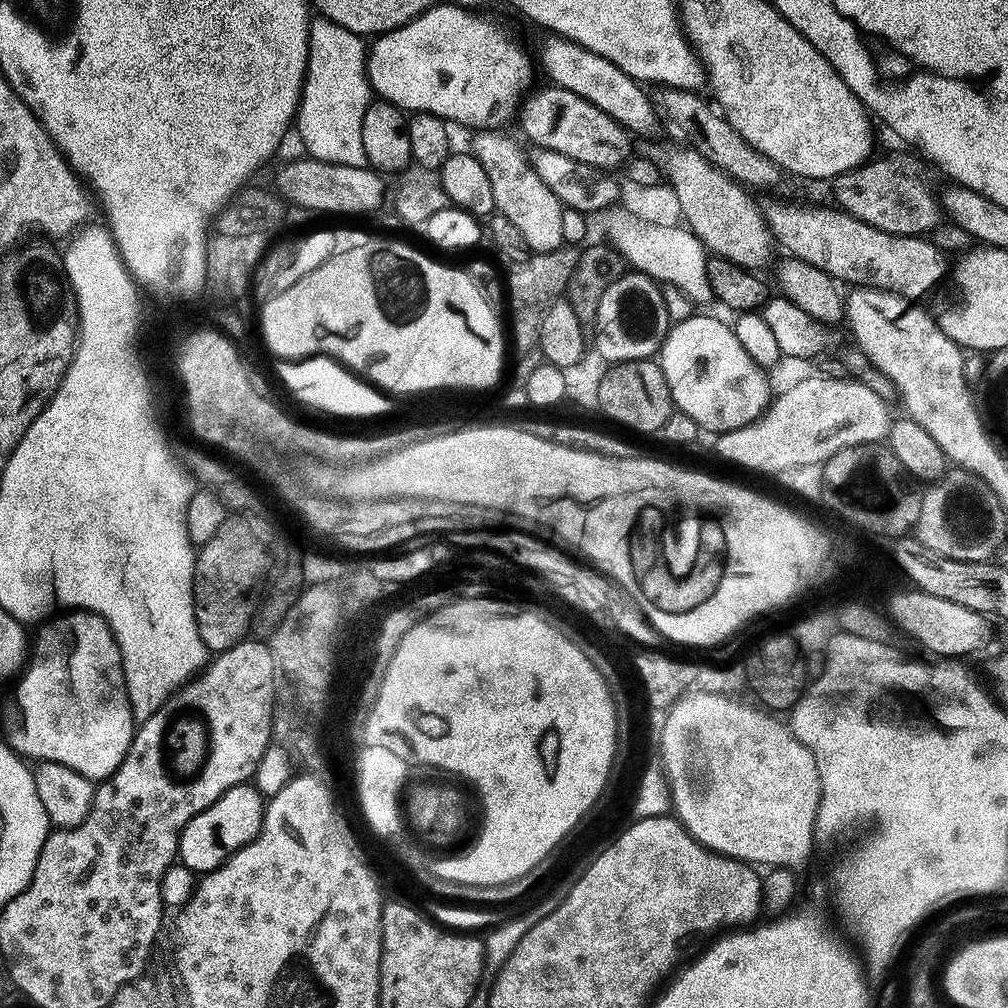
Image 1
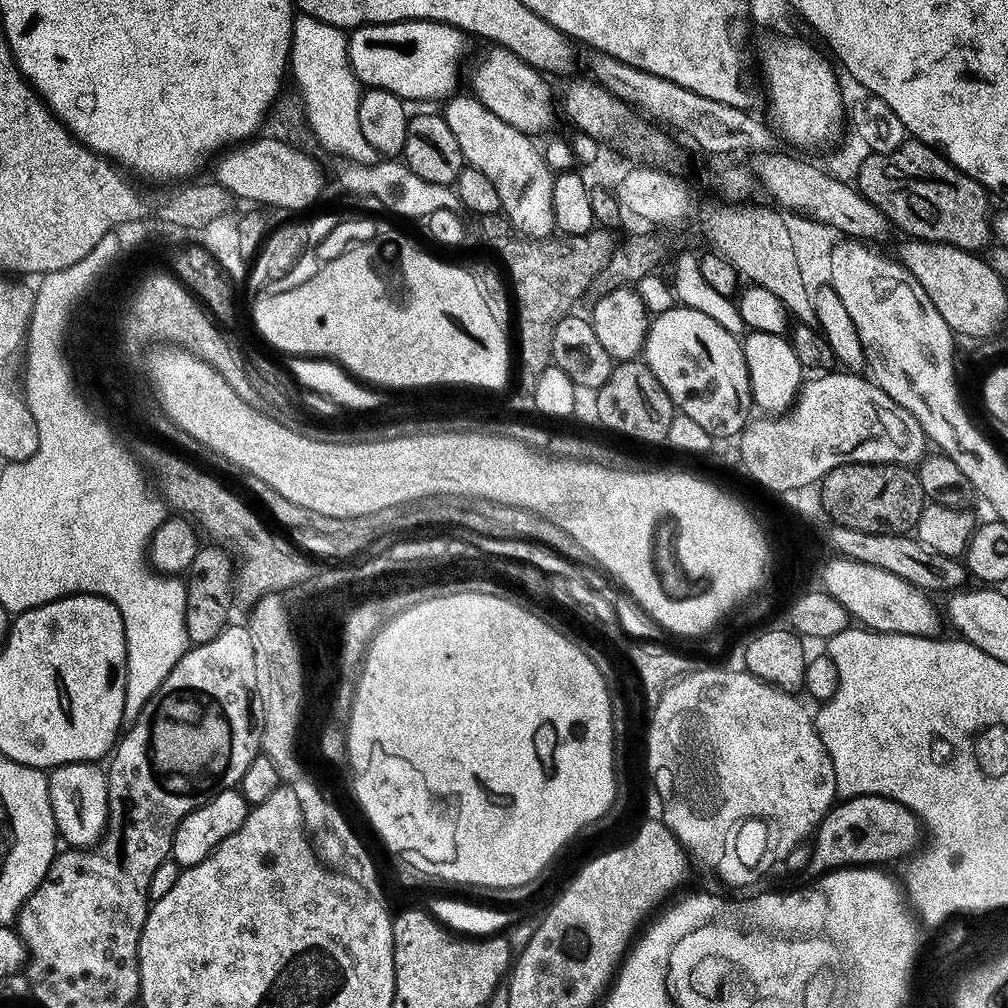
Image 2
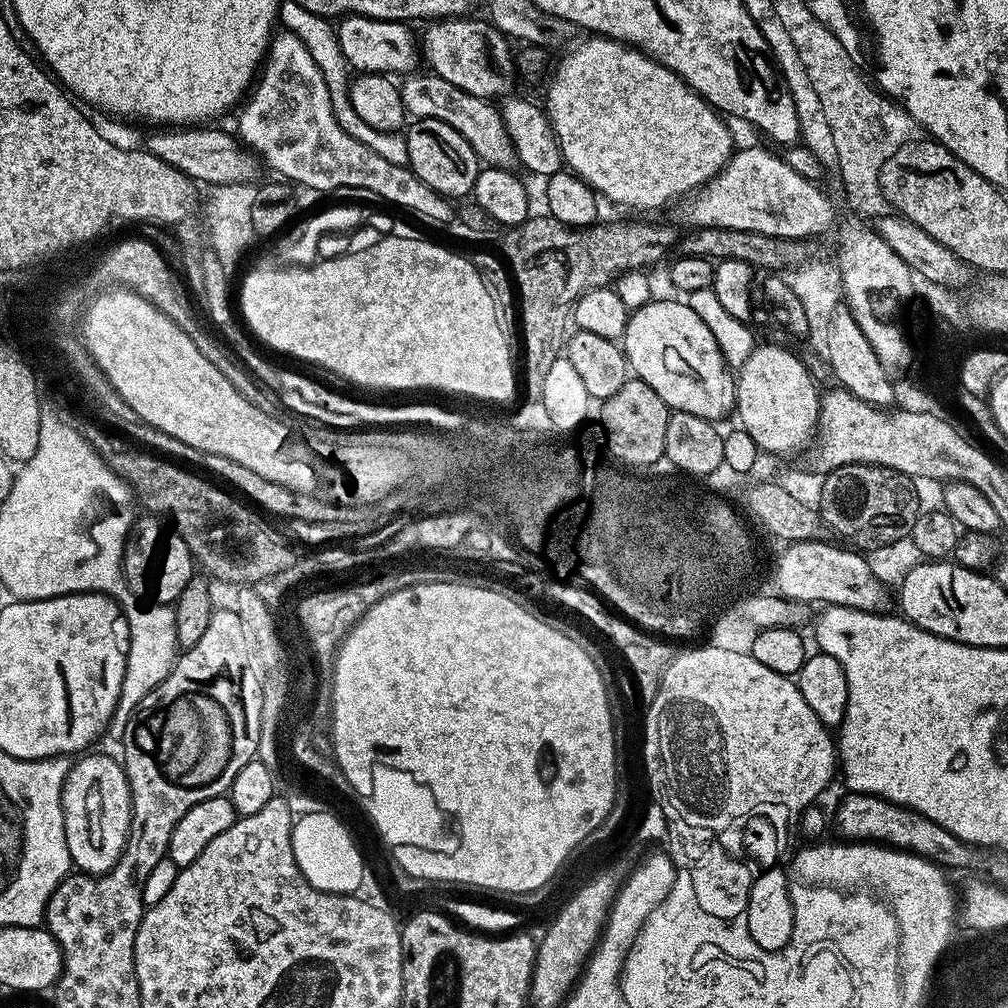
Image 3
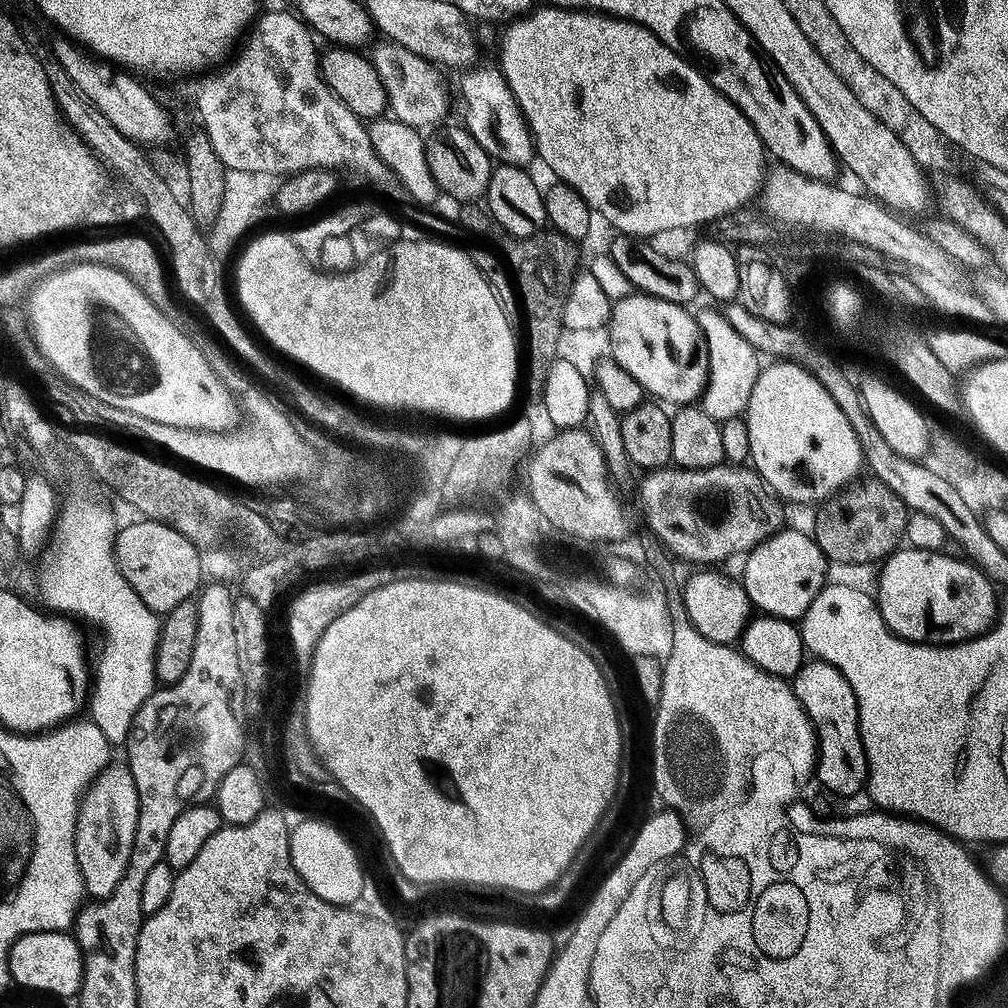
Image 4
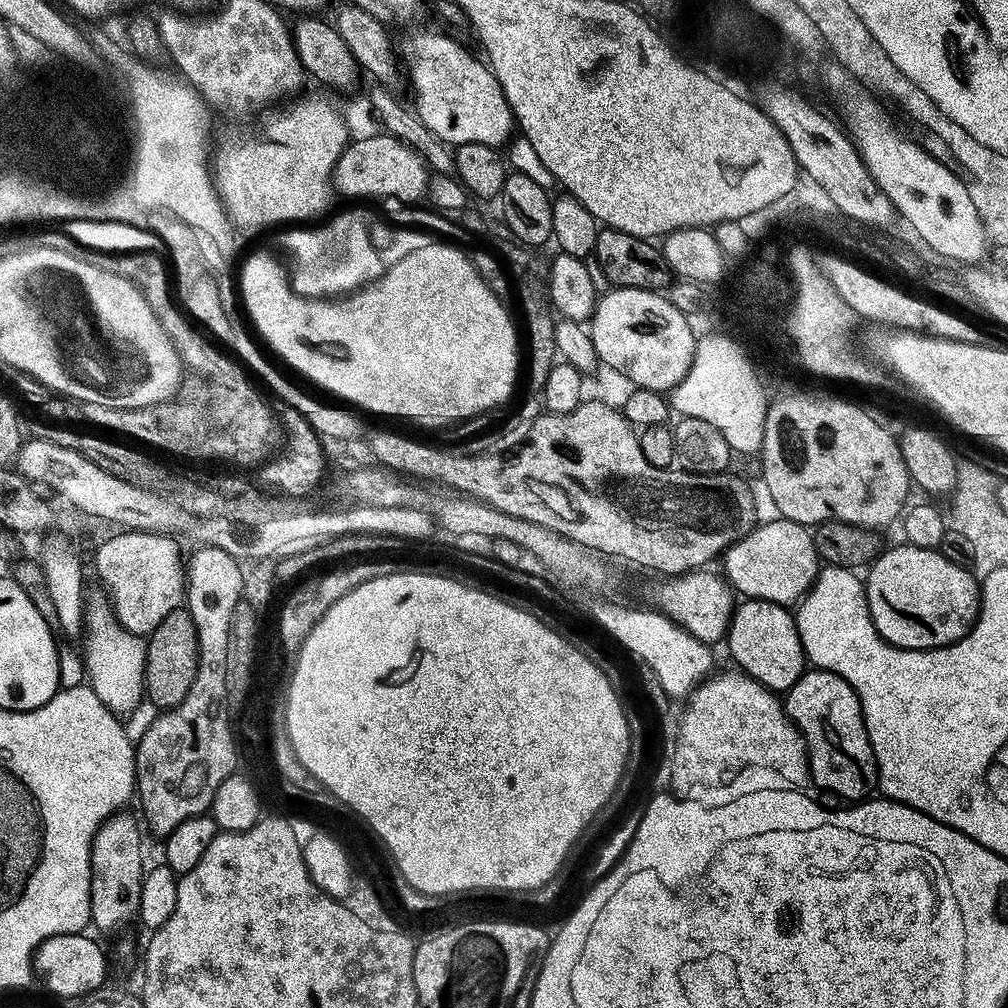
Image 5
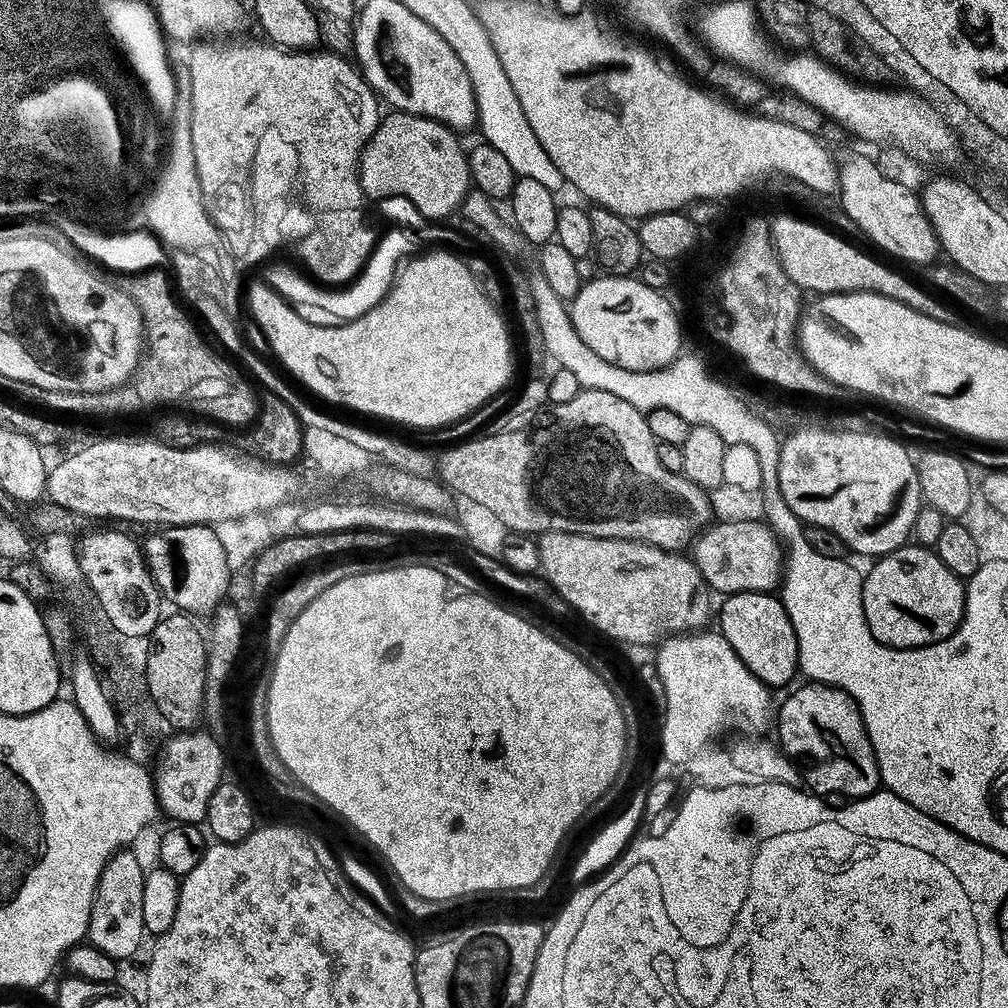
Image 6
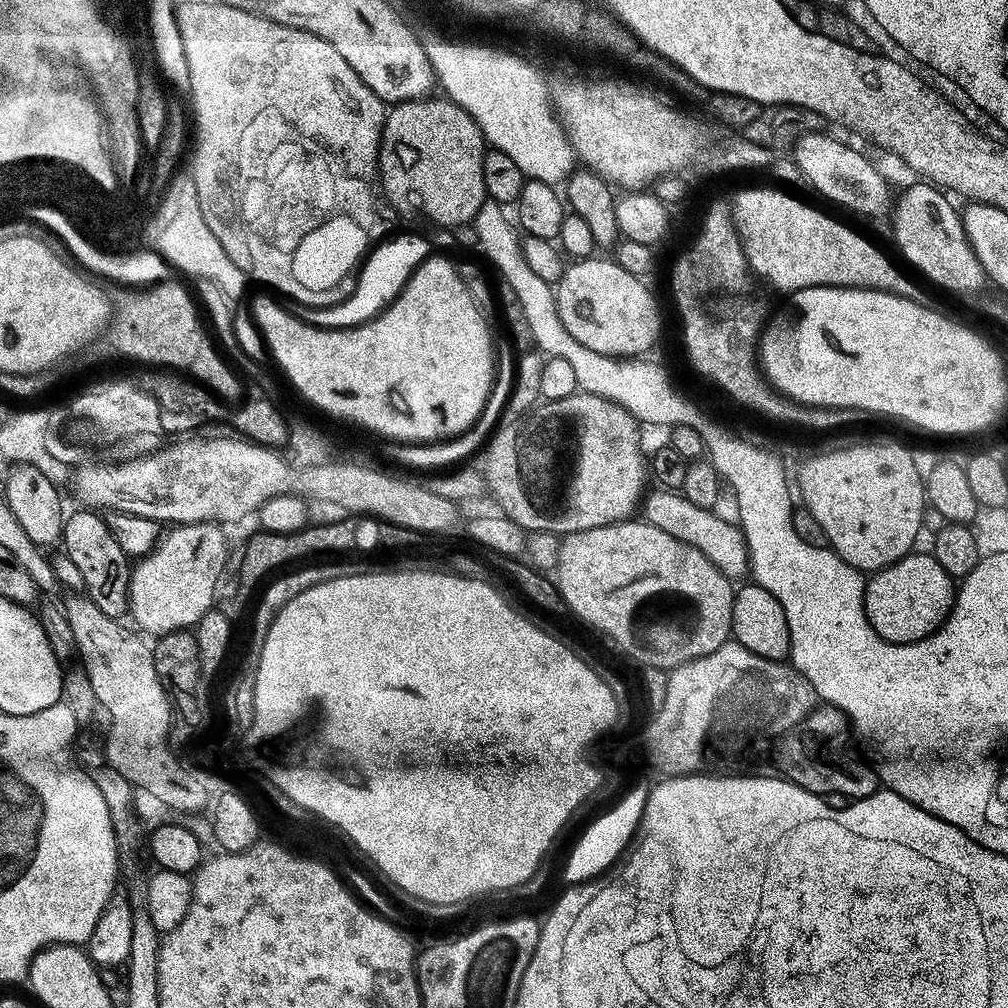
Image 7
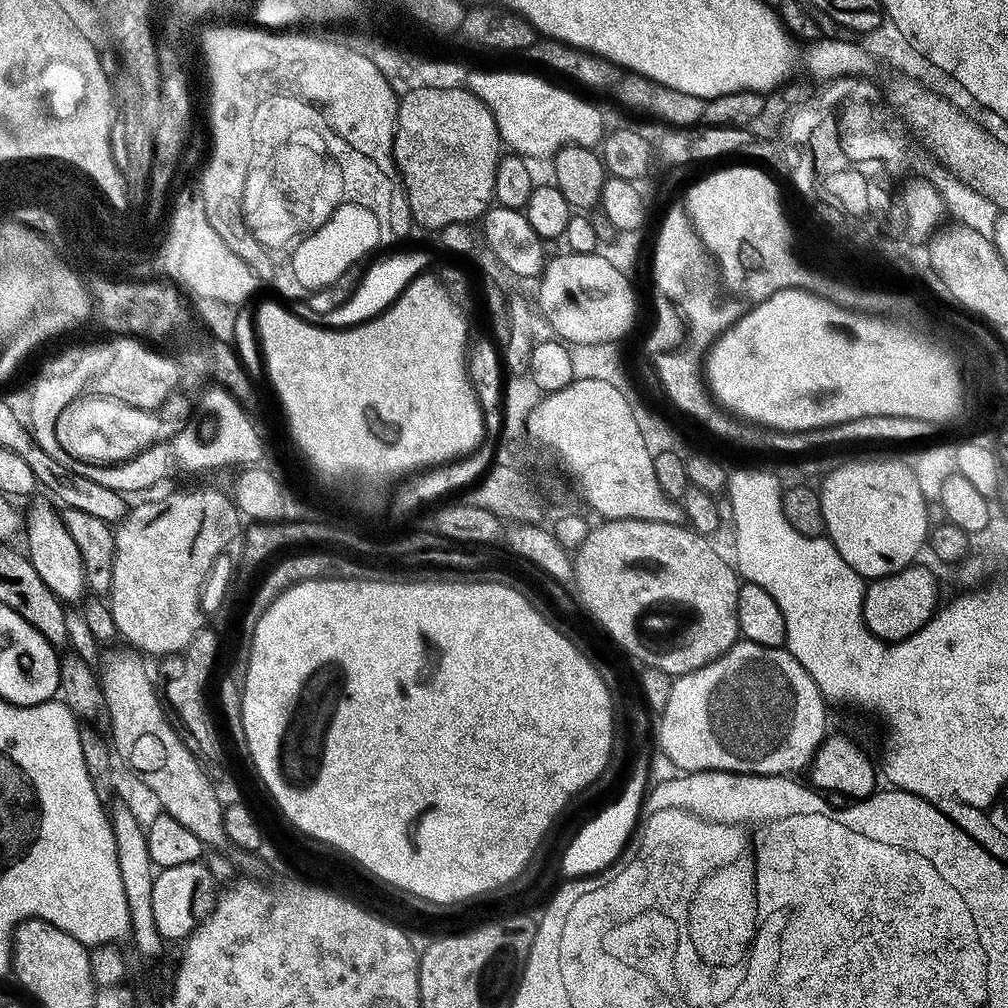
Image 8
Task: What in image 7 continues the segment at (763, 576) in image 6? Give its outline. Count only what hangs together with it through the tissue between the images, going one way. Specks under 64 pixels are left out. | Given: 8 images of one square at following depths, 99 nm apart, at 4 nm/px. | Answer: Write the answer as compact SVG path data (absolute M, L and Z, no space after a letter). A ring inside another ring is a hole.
M664 490L661 493L661 496L654 497L649 504L647 501L643 505L642 512L645 512L643 515L648 522L654 527L660 527L674 539L696 547L709 562L720 568L723 575L729 578L749 575L748 544L744 540L743 531L736 524L724 522L716 517L711 508L697 508L683 494L672 490Z

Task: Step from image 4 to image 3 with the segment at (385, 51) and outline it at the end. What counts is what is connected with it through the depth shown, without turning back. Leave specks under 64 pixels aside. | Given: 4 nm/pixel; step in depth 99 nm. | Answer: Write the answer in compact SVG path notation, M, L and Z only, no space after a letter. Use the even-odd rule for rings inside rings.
M424 72L418 73L417 76L405 75L404 84L402 80L399 85L405 113L416 120L437 119L448 123L466 138L466 142L473 147L474 154L485 165L511 169L517 163L517 156L511 138L507 134L501 109L493 101L483 100L474 94L466 94L466 90L458 90L458 86L446 82L446 78Z

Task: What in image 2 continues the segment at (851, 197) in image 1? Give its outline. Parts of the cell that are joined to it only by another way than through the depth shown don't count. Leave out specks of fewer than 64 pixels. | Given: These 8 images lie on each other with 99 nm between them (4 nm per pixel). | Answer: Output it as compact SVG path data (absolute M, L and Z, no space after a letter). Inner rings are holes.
M915 138L905 139L903 145L890 153L874 153L866 158L854 181L855 187L892 223L893 229L905 232L913 240L927 240L964 248L970 252L980 250L987 240L993 239L993 217L988 216L989 193L974 178L955 168L941 152L933 150Z

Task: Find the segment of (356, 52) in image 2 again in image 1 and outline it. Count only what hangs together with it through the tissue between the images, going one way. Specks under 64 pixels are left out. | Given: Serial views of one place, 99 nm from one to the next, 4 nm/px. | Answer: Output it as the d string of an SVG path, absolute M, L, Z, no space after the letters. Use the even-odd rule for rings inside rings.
M441 2L437 8L426 10L408 24L381 32L367 49L371 91L405 113L429 112L445 122L465 124L471 130L500 130L508 126L504 124L511 120L513 123L526 93L533 87L534 60L528 57L527 50L502 25L480 15L484 14L459 8L451 2Z

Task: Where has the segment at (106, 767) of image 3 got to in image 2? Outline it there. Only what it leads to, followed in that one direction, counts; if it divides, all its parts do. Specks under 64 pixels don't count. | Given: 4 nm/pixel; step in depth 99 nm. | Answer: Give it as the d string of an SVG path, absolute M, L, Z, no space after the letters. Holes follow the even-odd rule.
M99 763L63 764L47 773L56 831L65 845L91 848L108 827L108 773Z

